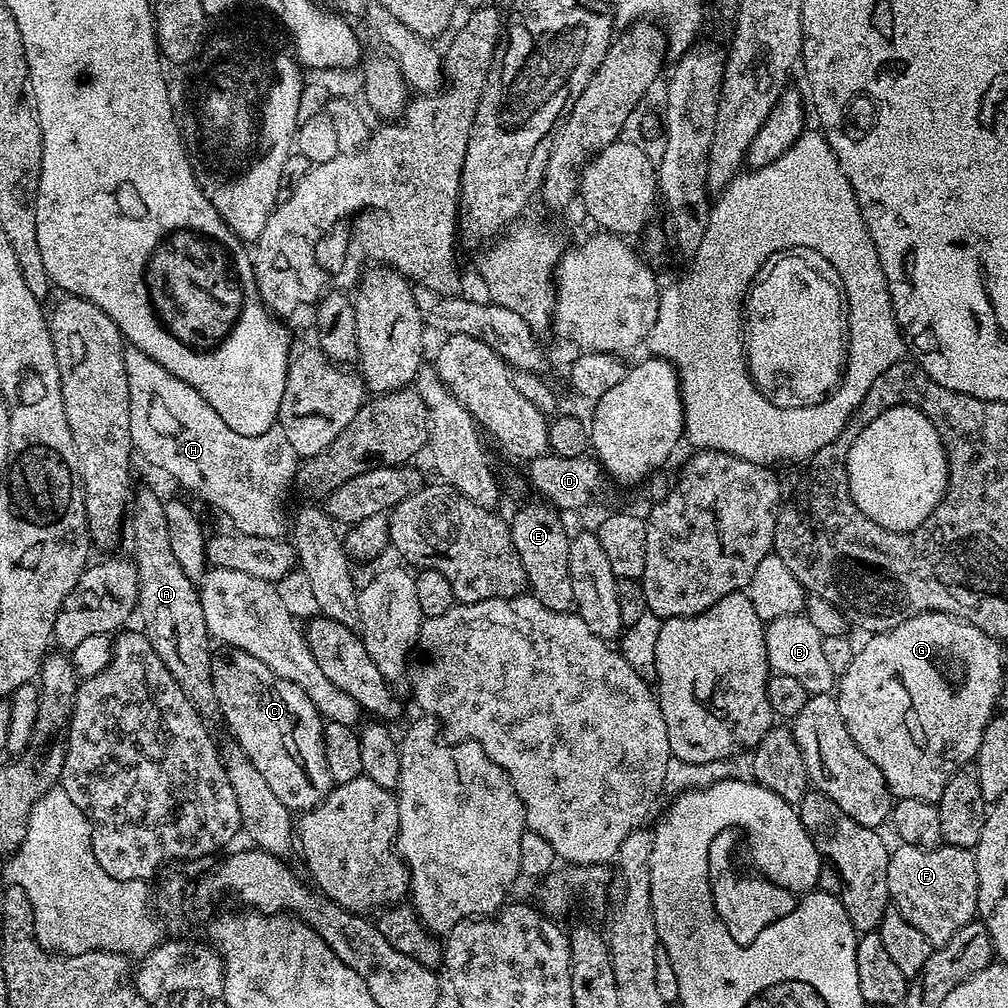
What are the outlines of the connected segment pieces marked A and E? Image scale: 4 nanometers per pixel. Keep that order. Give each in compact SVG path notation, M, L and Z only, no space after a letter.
M144 488L140 493L135 493L134 503L130 508L130 524L132 520L132 544L136 547L136 556L134 555L134 563L138 570L138 582L140 583L140 595L138 597L138 620L142 625L143 631L146 633L148 641L154 646L154 650L158 654L158 658L162 658L162 662L166 662L166 670L170 670L170 674L174 674L174 678L178 682L178 686L182 686L182 694L186 694L186 698L190 698L190 702L196 707L197 712L205 718L211 718L217 715L218 705L216 703L216 691L214 690L214 682L212 681L212 662L214 652L208 649L210 645L210 637L206 630L206 618L202 618L202 602L200 601L200 593L197 585L186 574L186 570L182 570L182 566L178 566L178 558L174 558L174 550L170 550L170 533L166 527L166 514L164 513L164 500L156 497L150 489Z
M547 503L528 504L510 516L514 548L526 570L528 588L542 606L555 612L570 612L576 607L574 586L570 582L570 532L564 529L561 513Z

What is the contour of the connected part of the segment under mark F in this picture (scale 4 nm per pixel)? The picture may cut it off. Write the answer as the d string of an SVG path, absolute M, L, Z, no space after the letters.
M897 843L888 853L888 899L891 907L915 926L933 946L950 942L954 934L977 919L978 870L971 848L944 844L938 848L919 848Z

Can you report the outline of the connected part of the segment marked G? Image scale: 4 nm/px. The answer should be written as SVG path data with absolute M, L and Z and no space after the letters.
M923 612L914 618L906 618L898 626L894 626L885 632L878 632L867 637L868 641L857 647L854 662L850 662L850 670L838 677L838 691L835 693L836 705L842 714L842 722L846 722L846 730L850 730L850 738L882 770L882 778L886 778L886 786L892 791L896 800L906 798L918 798L919 800L939 801L942 790L946 790L946 782L950 782L952 775L957 770L971 765L975 761L982 734L986 726L991 722L997 711L996 699L1000 696L1000 687L1004 684L1004 656L1000 653L1001 641L995 636L987 636L978 626L952 616L949 612Z

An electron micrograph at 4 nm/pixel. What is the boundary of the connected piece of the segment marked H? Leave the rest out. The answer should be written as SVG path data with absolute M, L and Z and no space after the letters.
M131 346L124 349L126 378L130 386L130 438L132 447L146 459L152 460L156 468L161 468L168 476L173 476L184 488L193 492L197 501L205 505L213 504L220 512L225 512L233 520L235 531L248 536L281 538L286 532L286 520L280 517L280 504L276 498L283 494L284 484L291 485L298 467L298 457L290 438L279 426L273 426L255 434L226 426L218 418L218 410L202 398L202 394L192 392L182 378L174 378L170 370L158 366L154 358L142 350Z

